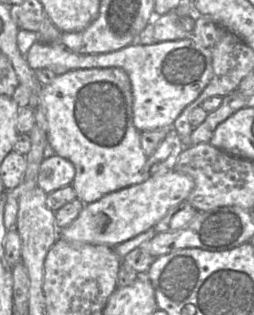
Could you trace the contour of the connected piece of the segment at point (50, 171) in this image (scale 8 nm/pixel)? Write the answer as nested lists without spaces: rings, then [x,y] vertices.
[[[55,154],[42,161],[37,176],[37,185],[49,194],[71,185],[75,173],[75,167],[69,160]]]

